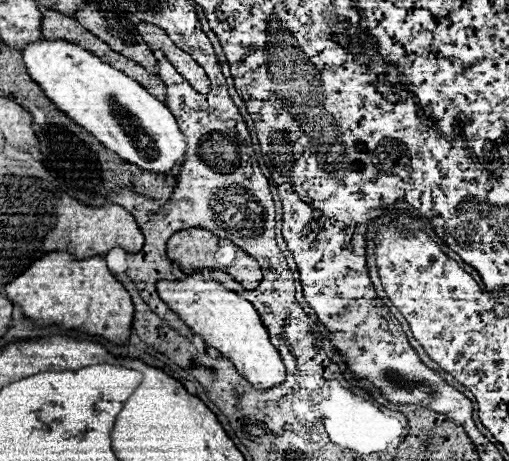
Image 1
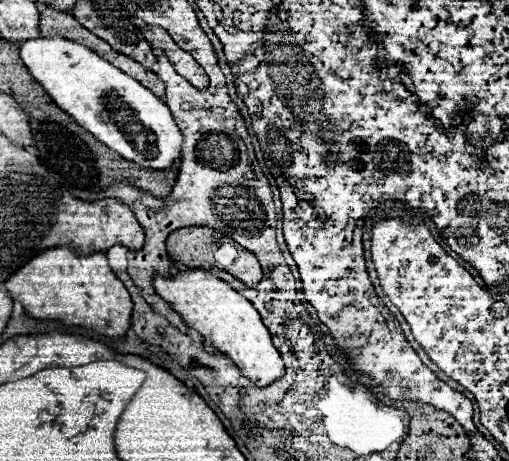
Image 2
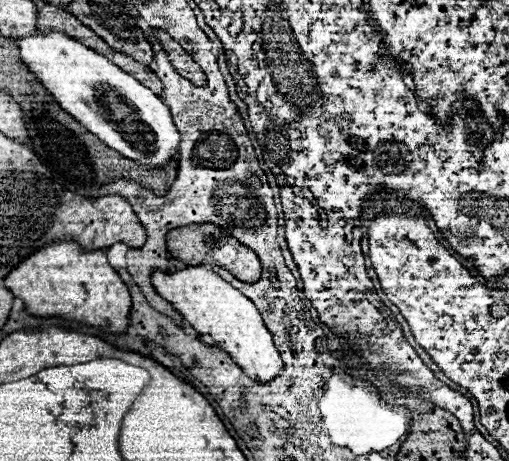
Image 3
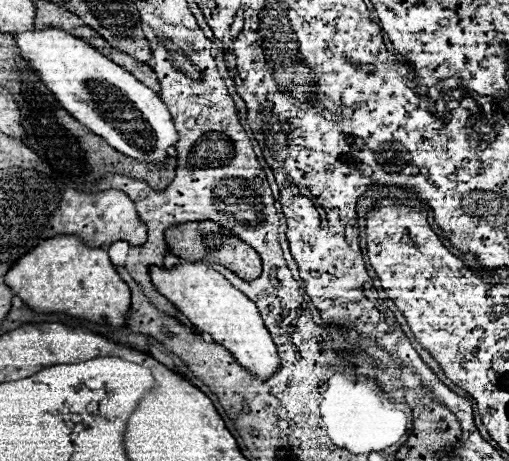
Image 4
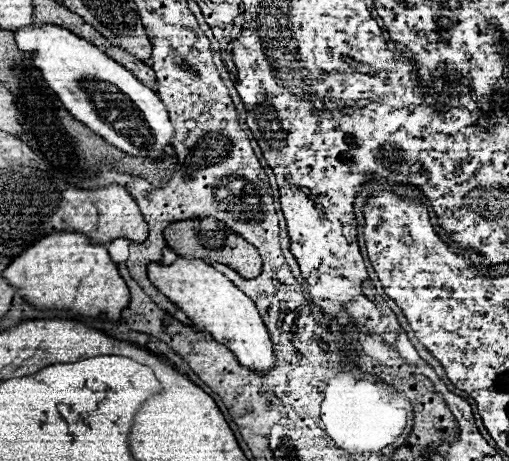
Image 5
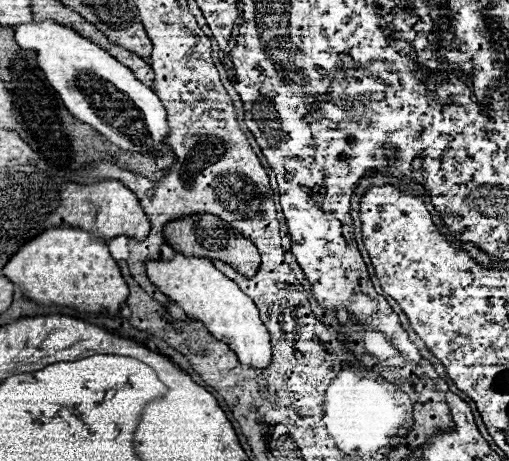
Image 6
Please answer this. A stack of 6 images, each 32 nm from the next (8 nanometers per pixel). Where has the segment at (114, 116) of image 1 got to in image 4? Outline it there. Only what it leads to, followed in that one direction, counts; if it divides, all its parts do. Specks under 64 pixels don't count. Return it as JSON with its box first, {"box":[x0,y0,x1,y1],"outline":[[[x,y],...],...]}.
{"box":[16,28,176,162],"outline":[[[44,28],[44,30],[30,30],[16,36],[16,42],[20,46],[22,56],[32,64],[32,68],[38,72],[40,80],[48,86],[48,90],[58,98],[58,102],[88,130],[104,138],[112,148],[118,152],[138,158],[142,162],[164,162],[170,156],[170,150],[176,144],[176,130],[170,120],[170,112],[160,100],[156,92],[140,84],[130,72],[102,56],[96,48],[86,44],[84,40],[58,30],[58,28]]]}

